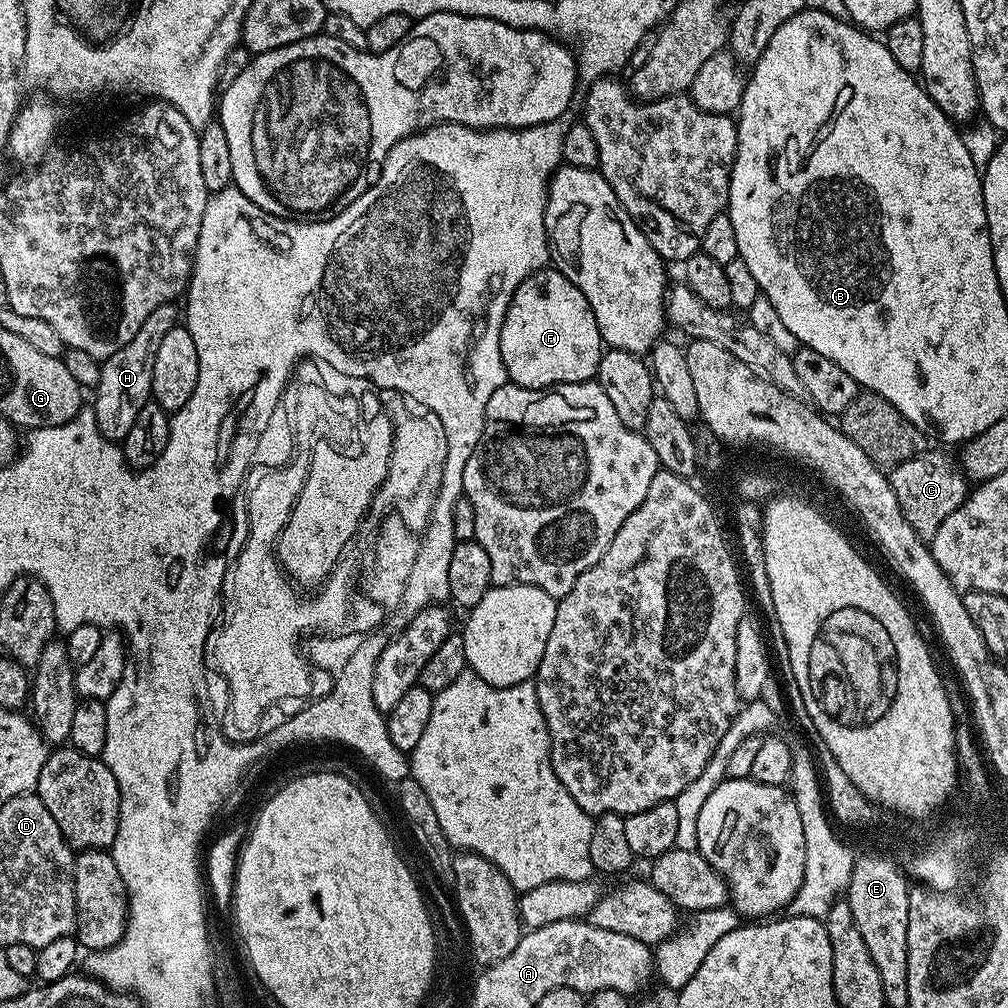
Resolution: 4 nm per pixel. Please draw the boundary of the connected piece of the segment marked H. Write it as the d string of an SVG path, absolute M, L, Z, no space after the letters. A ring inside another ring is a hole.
M175 303L158 306L158 310L153 310L146 317L146 322L142 322L138 334L134 334L134 338L130 338L130 342L126 342L126 346L122 346L122 350L118 350L113 356L101 363L100 381L94 389L96 401L90 404L90 411L96 415L96 431L102 433L108 440L123 442L126 434L130 434L130 426L134 426L134 418L138 418L138 410L142 410L142 406L149 403L152 395L154 354L158 354L158 346L162 346L162 338L166 338L166 334L170 334L170 330L177 327L178 308L176 312L176 307Z

